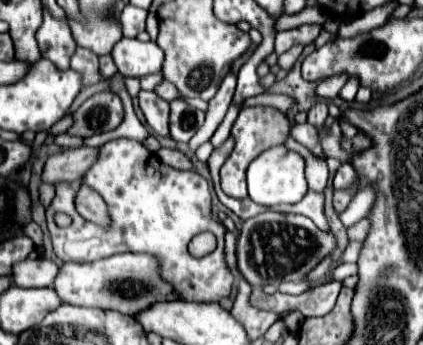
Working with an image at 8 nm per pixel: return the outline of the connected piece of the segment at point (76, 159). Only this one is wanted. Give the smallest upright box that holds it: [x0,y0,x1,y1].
[42,147,98,183]

